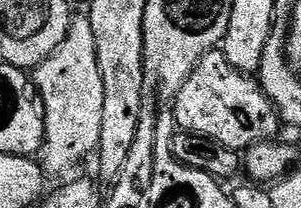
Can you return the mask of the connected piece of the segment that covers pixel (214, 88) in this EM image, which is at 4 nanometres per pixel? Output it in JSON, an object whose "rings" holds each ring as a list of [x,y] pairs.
{"rings":[[[222,49],[210,50],[193,68],[189,80],[181,88],[181,92],[173,95],[173,109],[175,112],[175,124],[180,131],[197,136],[205,136],[225,144],[231,150],[246,152],[250,146],[256,146],[258,142],[269,142],[276,137],[275,134],[281,127],[279,111],[271,103],[271,97],[263,91],[263,87],[250,74],[242,74],[229,60],[225,60]]]}

